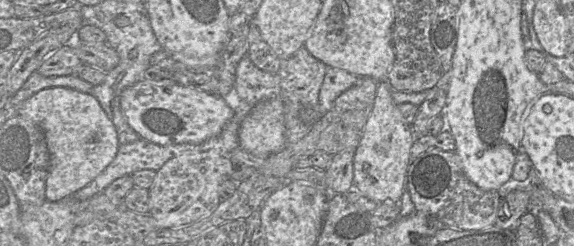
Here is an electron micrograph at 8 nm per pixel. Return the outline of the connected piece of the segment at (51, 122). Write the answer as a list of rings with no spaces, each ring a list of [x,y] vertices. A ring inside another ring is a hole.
[[[64,87],[43,89],[26,100],[17,114],[34,122],[45,134],[50,153],[46,201],[61,201],[87,186],[114,160],[120,146],[112,120],[90,94]]]

